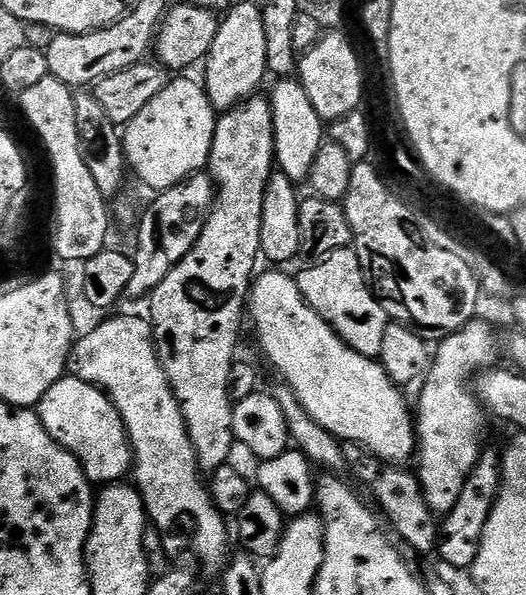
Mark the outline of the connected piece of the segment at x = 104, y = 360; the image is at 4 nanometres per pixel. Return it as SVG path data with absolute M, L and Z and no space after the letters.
M121 315L91 328L69 350L67 371L76 379L100 387L121 414L133 445L135 486L145 501L152 526L161 534L163 549L171 557L190 551L207 570L220 572L231 555L231 531L225 528L226 516L214 507L203 479L201 483L185 418L157 359L152 322L137 315Z

